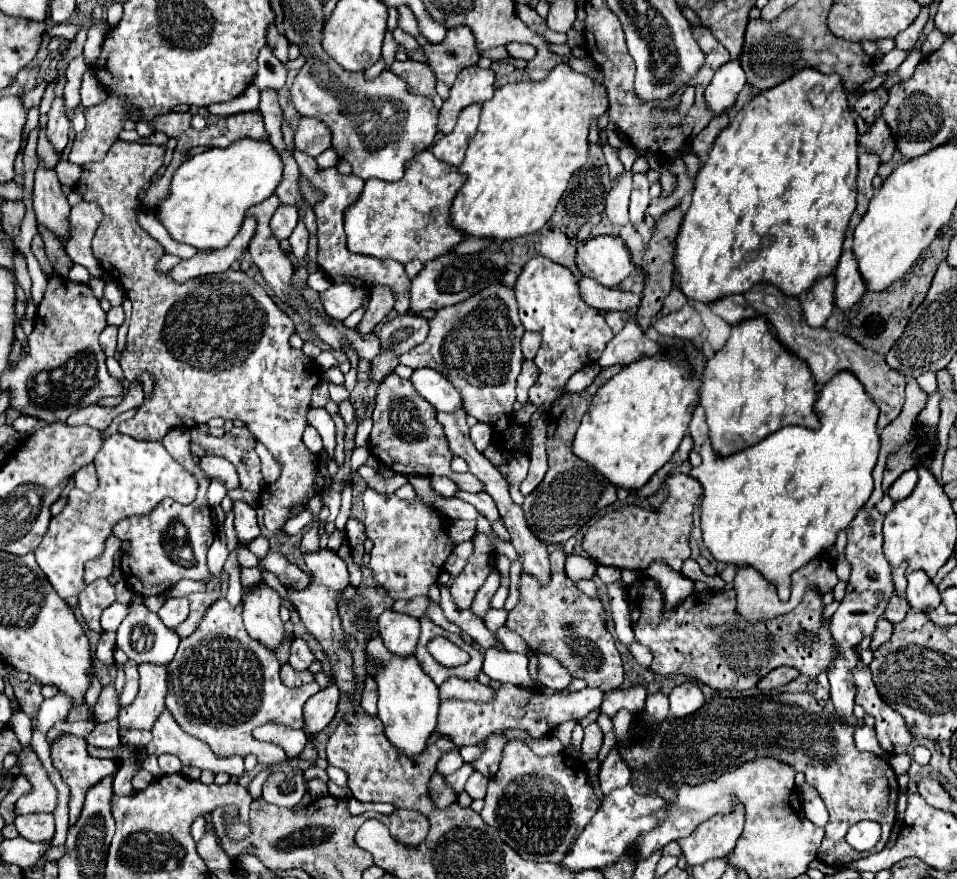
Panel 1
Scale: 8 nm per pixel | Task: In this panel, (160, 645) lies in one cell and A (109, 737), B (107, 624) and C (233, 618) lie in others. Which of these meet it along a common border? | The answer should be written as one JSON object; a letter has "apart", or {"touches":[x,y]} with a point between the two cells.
{"A":"apart","B":{"touches":[123,619]},"C":{"touches":[176,652]}}

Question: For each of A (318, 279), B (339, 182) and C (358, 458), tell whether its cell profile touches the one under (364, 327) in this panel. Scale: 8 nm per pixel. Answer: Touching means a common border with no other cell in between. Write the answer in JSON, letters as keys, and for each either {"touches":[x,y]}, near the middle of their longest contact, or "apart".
{"A":"apart","B":{"touches":[390,289]},"C":"apart"}

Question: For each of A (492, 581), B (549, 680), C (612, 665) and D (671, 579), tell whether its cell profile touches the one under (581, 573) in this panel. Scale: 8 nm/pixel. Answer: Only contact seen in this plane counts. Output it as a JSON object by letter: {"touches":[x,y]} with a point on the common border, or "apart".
{"A":"apart","B":"apart","C":{"touches":[566,572]},"D":"apart"}

